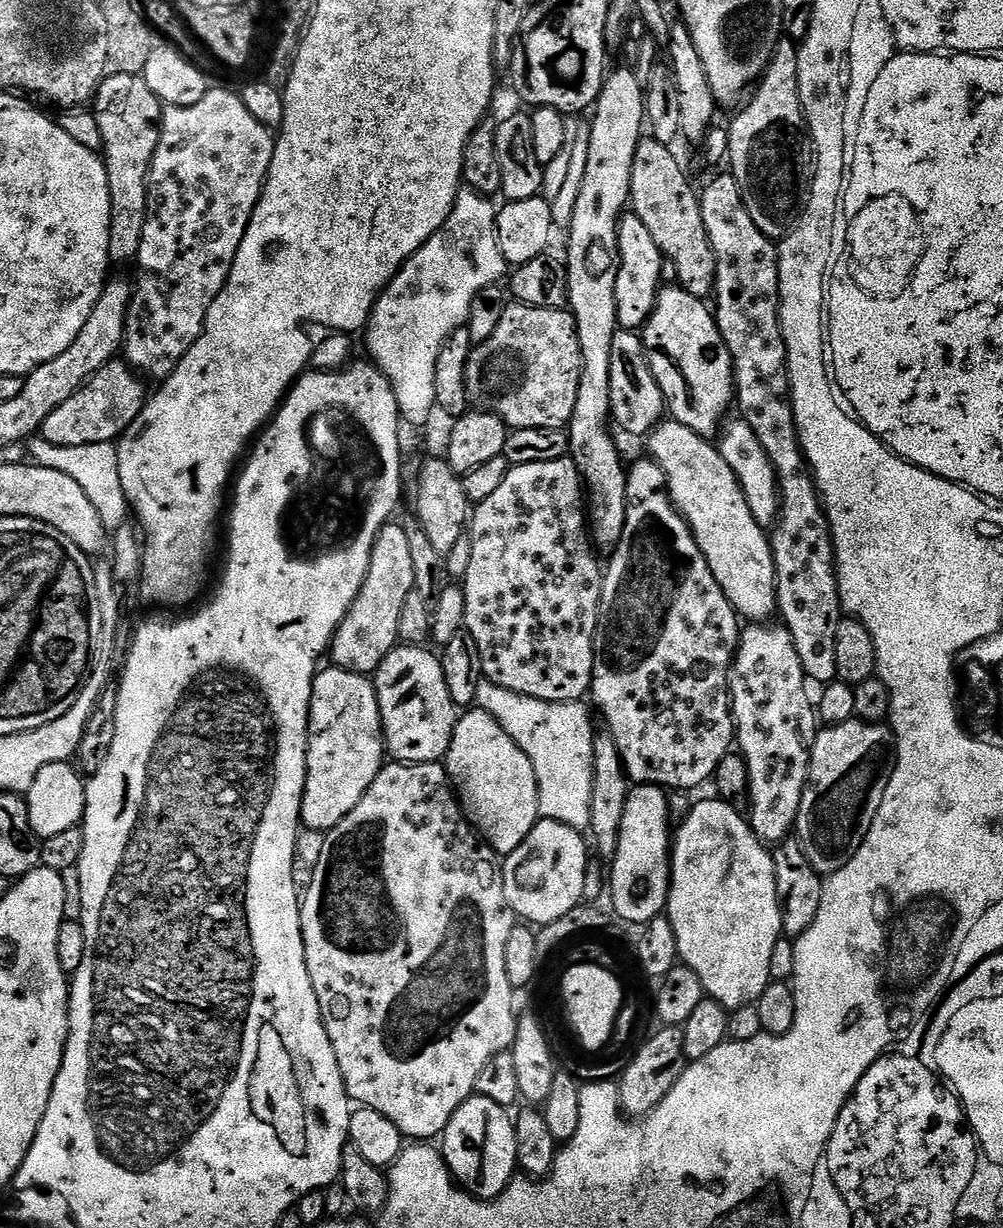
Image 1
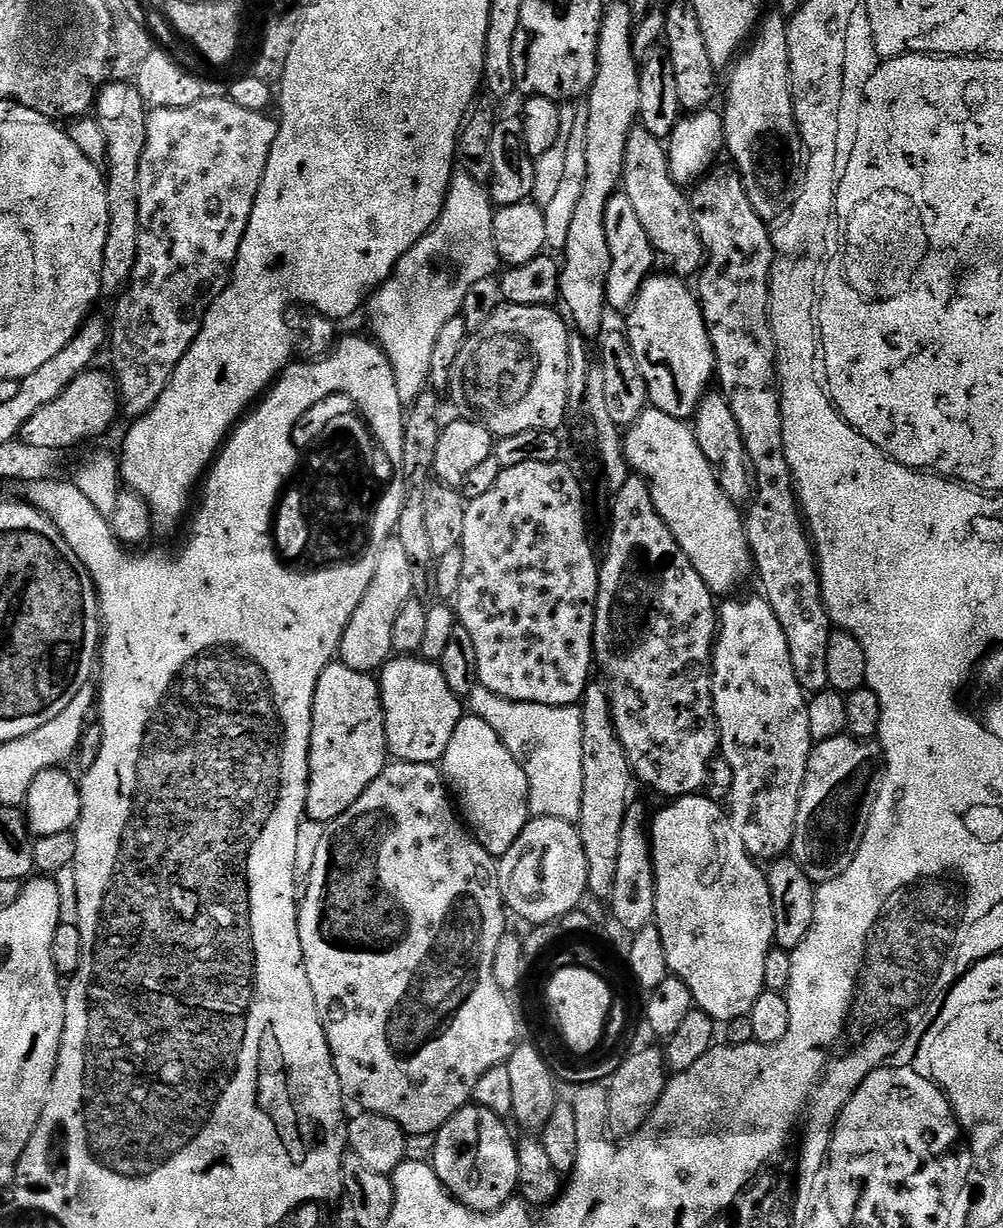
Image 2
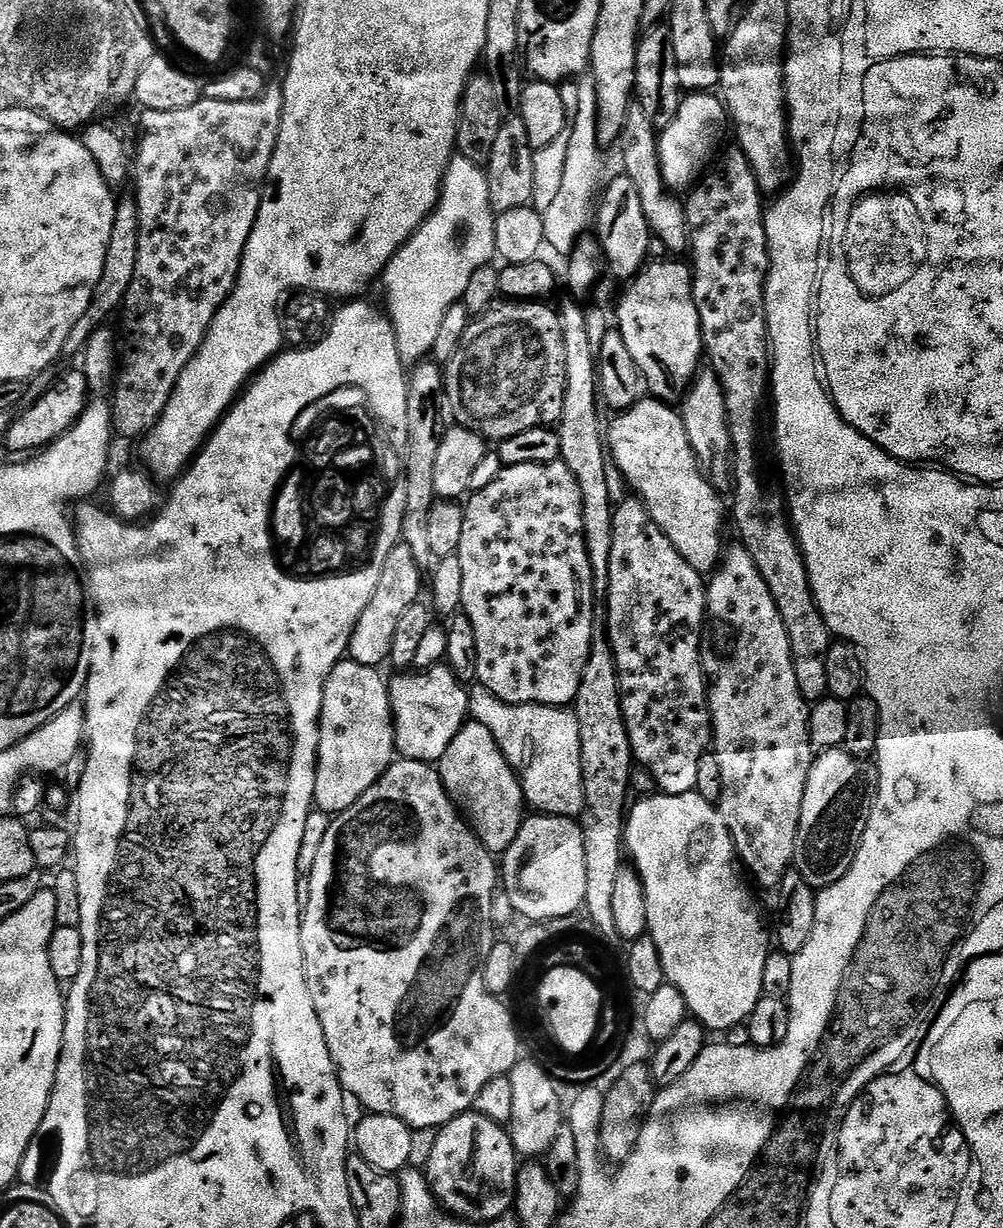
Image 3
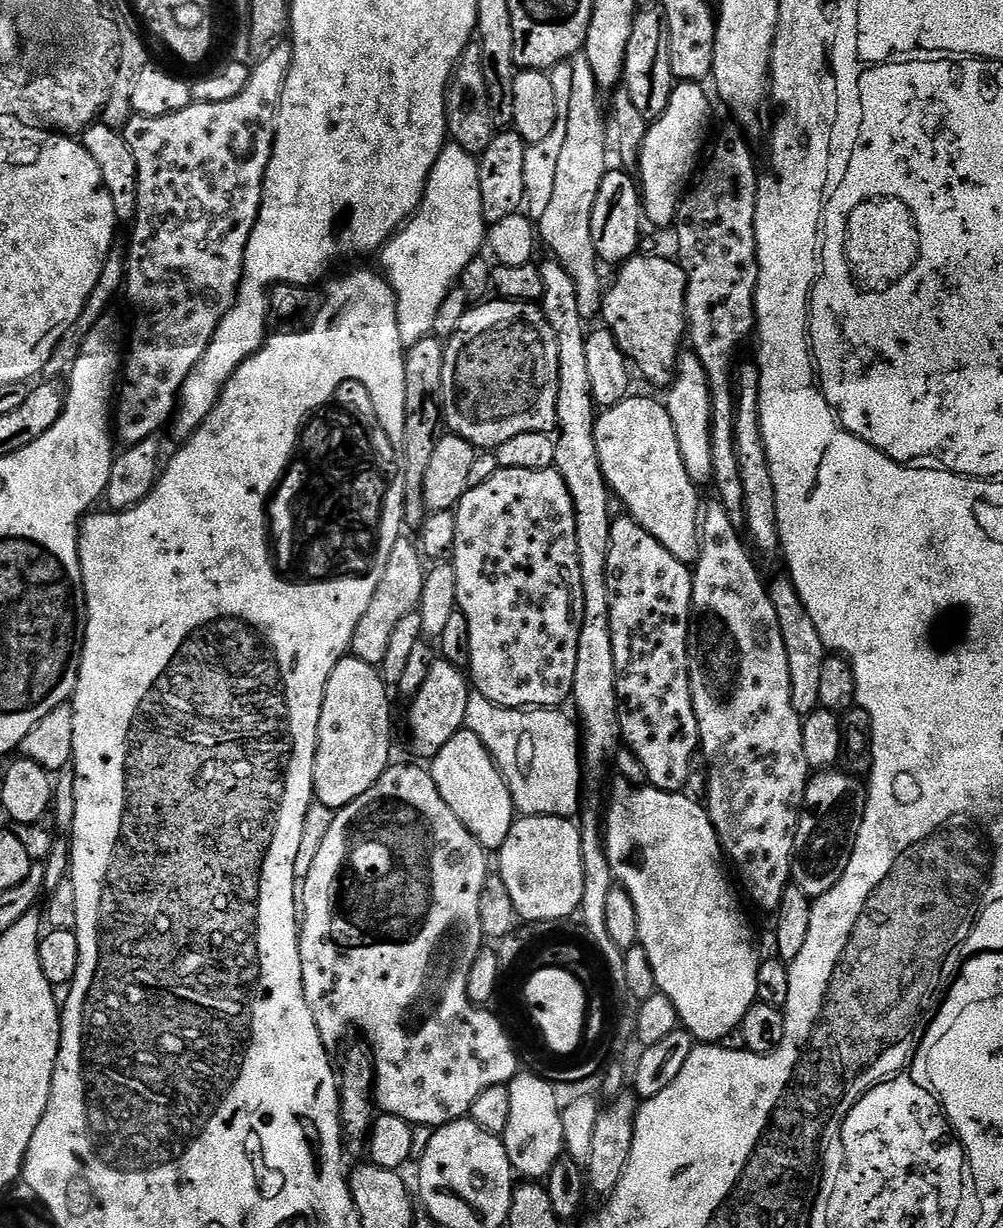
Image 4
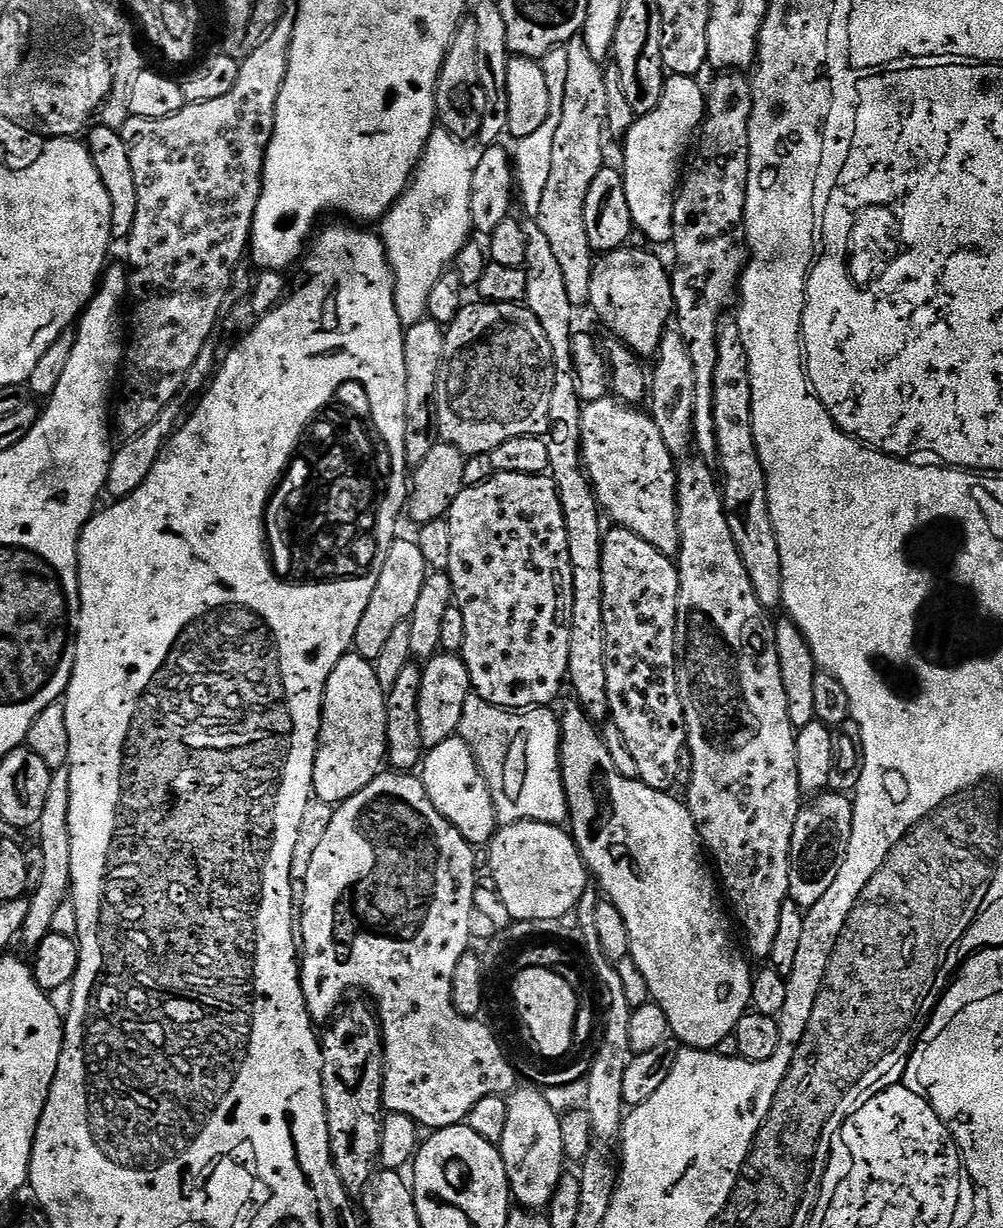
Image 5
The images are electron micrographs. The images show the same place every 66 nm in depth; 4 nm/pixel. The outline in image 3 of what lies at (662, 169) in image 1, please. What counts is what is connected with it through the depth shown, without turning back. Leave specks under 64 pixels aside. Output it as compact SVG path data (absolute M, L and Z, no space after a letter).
M639 110L629 111L624 129L620 132L619 147L624 147L623 175L628 176L634 182L638 192L638 198L642 202L642 210L646 214L646 222L657 241L660 240L672 252L689 251L688 227L684 214L683 203L671 191L668 191L660 176L659 154L657 149L658 132L644 113Z

